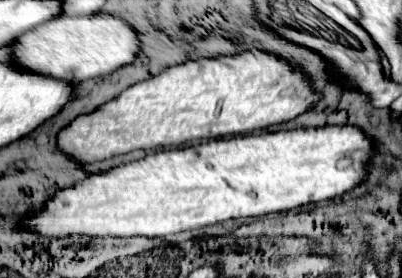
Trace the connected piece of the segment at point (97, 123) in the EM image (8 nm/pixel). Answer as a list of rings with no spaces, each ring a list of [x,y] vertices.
[[[243,50],[229,56],[189,60],[127,88],[93,114],[75,118],[69,128],[59,132],[59,146],[81,162],[107,160],[141,148],[249,134],[295,120],[313,110],[317,102],[319,92],[299,66],[265,50]]]

